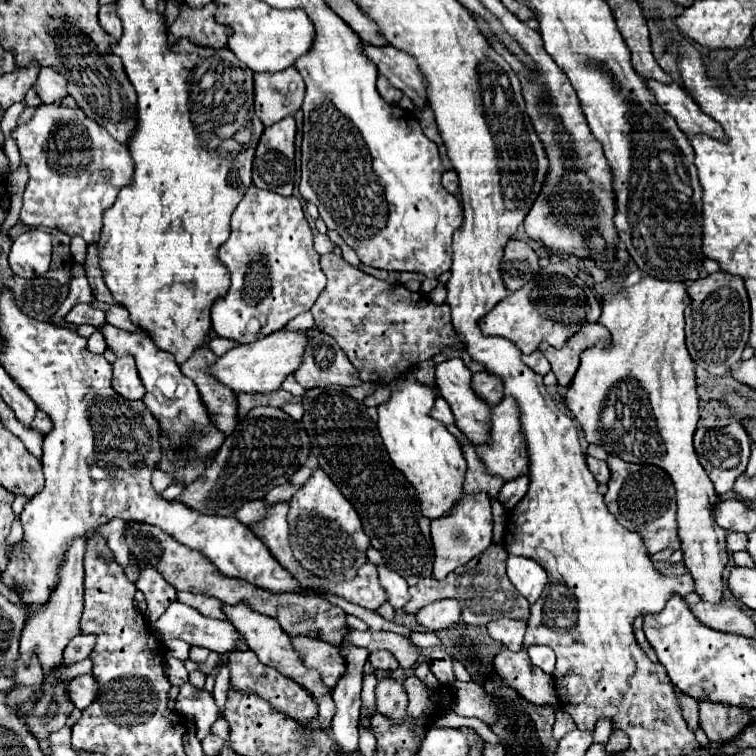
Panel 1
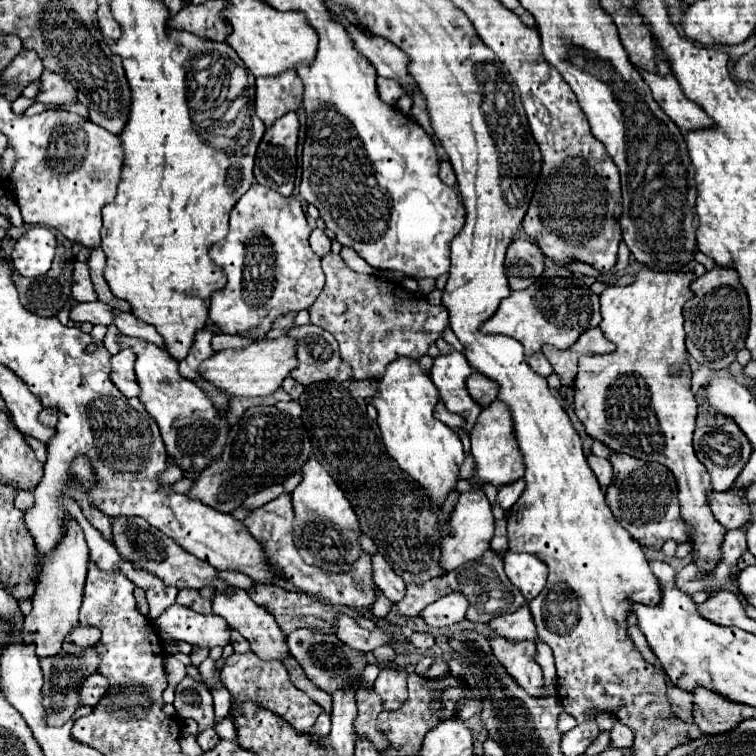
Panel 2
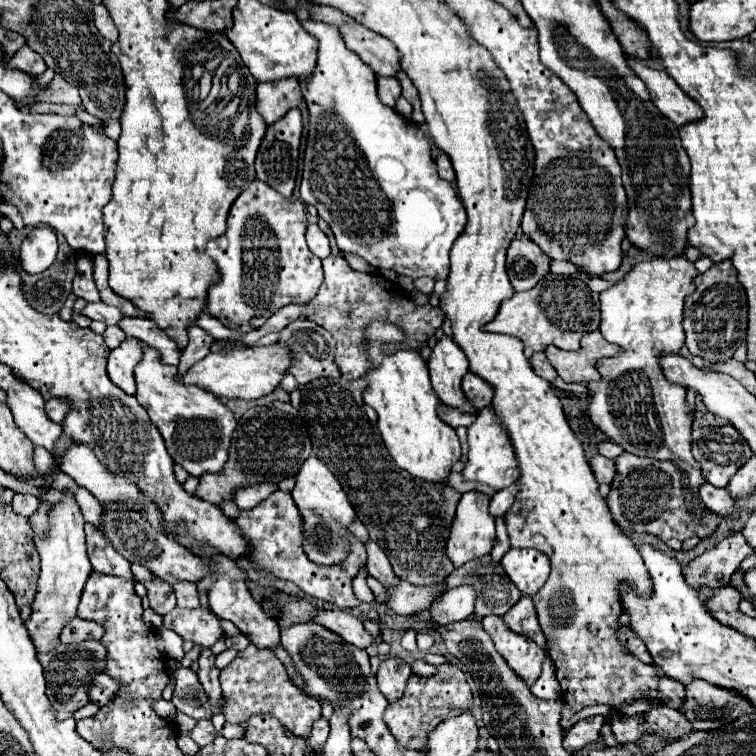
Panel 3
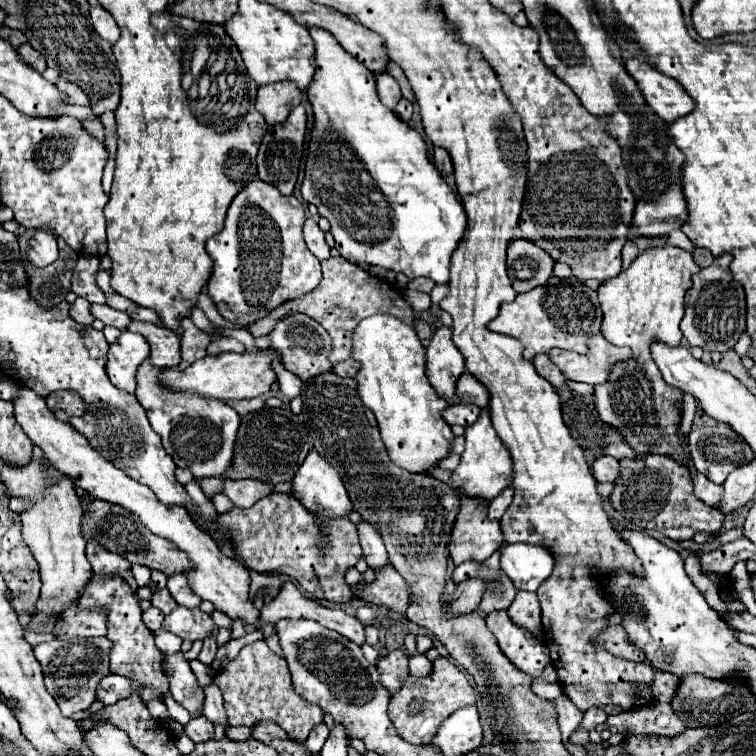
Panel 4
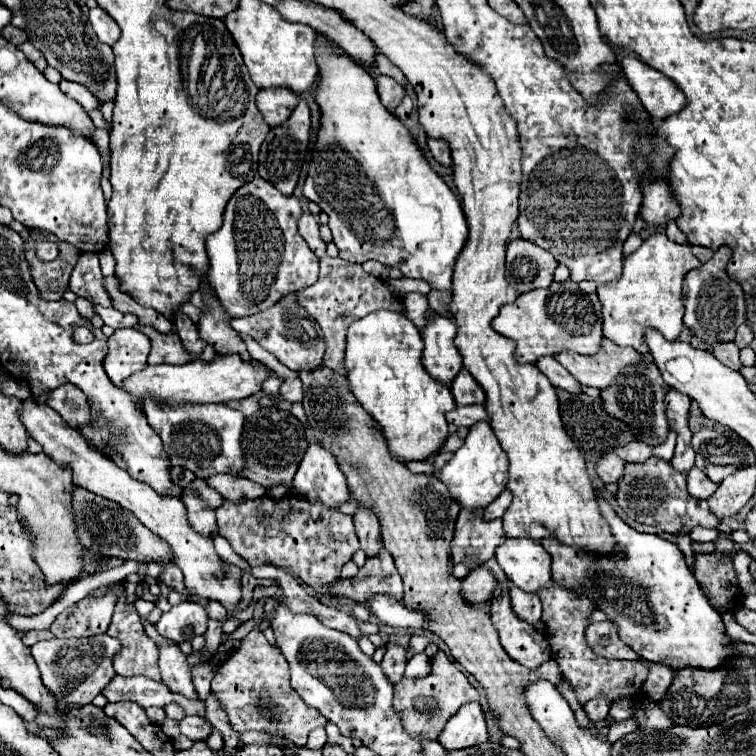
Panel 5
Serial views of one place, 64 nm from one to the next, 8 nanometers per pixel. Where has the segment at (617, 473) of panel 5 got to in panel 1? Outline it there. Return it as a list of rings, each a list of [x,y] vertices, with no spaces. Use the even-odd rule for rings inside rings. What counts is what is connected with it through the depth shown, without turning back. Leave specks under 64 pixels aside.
[[[586,456],[586,464],[590,468],[590,472],[594,474],[594,478],[600,482],[600,484],[608,484],[610,480],[610,468],[604,460],[596,460],[592,456]]]

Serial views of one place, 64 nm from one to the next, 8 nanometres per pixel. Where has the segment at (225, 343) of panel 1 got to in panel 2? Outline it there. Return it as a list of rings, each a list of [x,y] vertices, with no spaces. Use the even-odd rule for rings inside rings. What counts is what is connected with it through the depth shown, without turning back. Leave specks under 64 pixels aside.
[[[214,334],[212,338],[212,348],[218,350],[226,350],[226,348],[234,348],[234,346],[248,346],[252,344],[256,338],[248,338],[248,336],[240,336],[240,334]]]

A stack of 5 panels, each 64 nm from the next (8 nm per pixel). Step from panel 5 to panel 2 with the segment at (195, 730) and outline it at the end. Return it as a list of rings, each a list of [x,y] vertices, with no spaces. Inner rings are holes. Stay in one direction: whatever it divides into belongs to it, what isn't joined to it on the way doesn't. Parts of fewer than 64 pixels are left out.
[[[206,728],[206,730],[200,730],[200,732],[196,734],[196,740],[198,740],[198,744],[202,746],[202,750],[210,750],[210,748],[216,746],[218,734],[214,732],[214,728]]]

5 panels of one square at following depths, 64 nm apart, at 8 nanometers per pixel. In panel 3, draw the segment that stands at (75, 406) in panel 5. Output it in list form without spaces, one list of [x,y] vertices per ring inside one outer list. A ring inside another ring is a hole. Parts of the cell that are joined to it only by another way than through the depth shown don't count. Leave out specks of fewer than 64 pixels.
[[[52,398],[52,400],[46,402],[46,414],[48,414],[48,418],[54,420],[54,422],[62,422],[70,410],[72,410],[72,402],[70,402],[70,400]]]

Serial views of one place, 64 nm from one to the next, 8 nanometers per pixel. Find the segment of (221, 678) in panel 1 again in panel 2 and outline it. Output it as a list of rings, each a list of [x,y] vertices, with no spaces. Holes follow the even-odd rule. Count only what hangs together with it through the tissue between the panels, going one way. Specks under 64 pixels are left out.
[[[218,682],[218,684],[216,684],[216,690],[212,692],[212,696],[214,696],[216,722],[222,722],[224,716],[230,714],[230,712],[228,712],[228,710],[230,710],[230,694],[228,694],[228,690],[224,690],[222,682]]]

